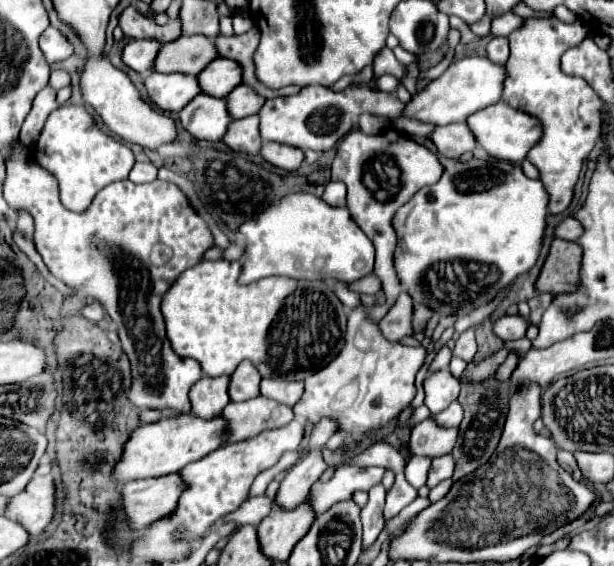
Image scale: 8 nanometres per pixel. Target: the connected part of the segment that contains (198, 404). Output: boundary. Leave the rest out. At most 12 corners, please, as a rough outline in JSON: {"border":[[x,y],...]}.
{"border":[[202,377],[192,413],[214,419],[230,403],[228,377]]}

